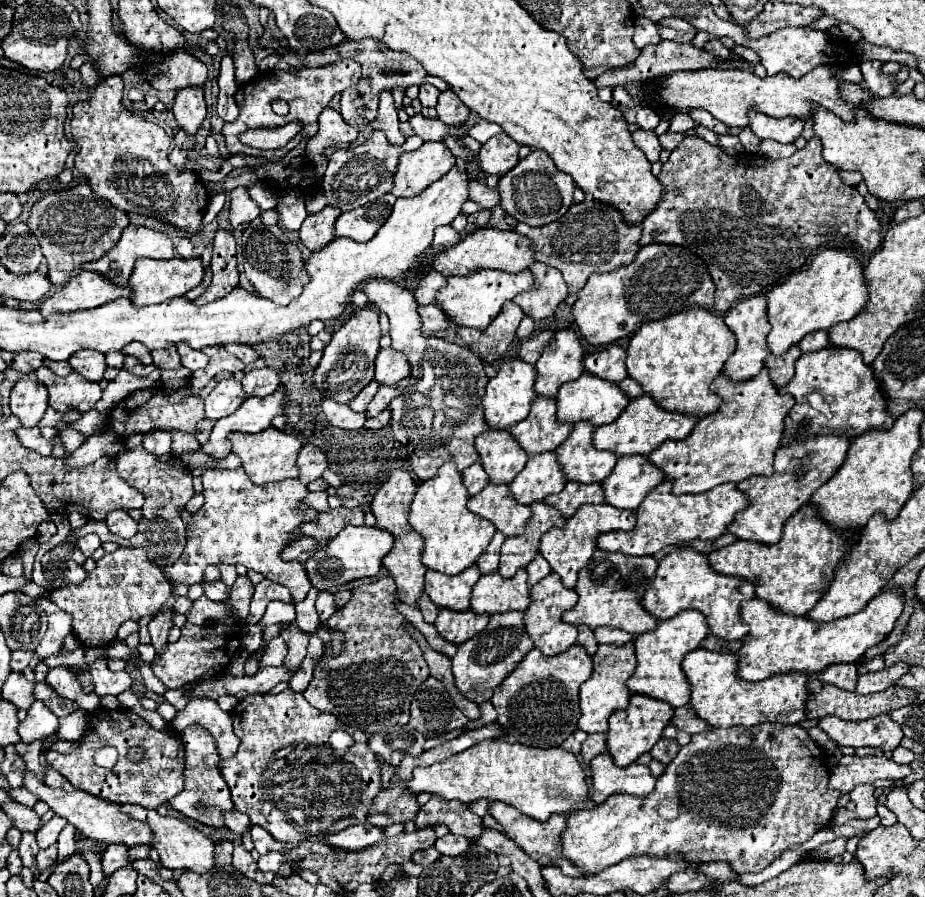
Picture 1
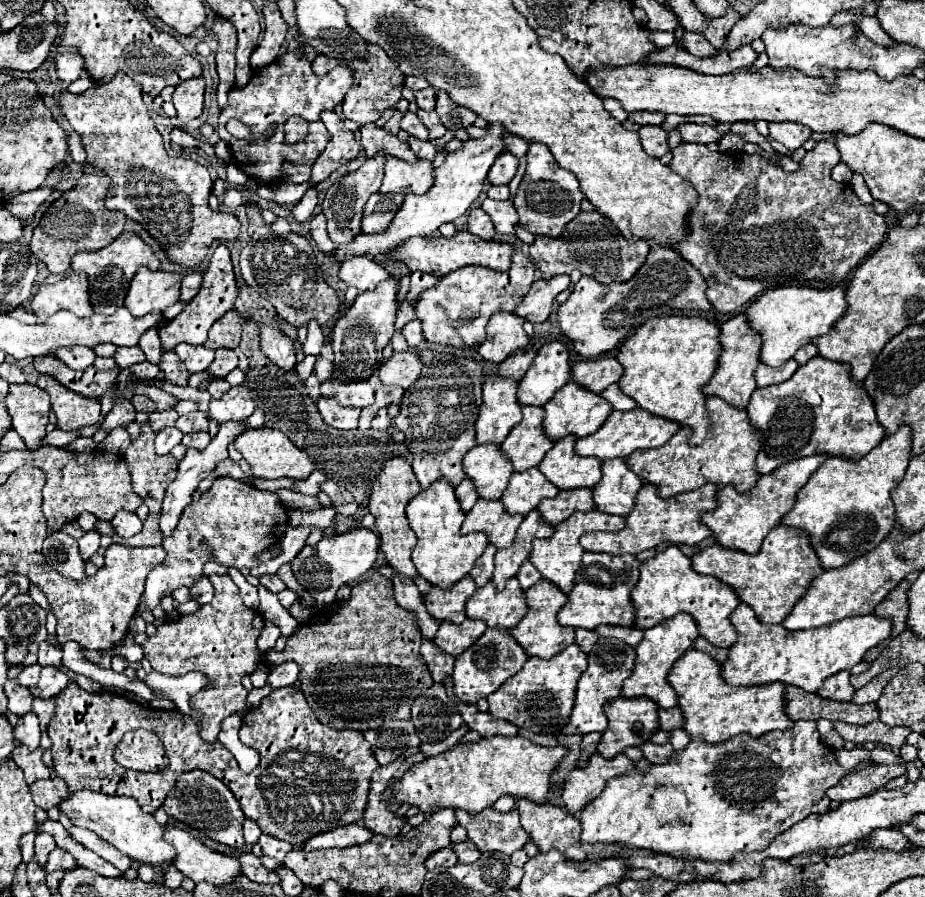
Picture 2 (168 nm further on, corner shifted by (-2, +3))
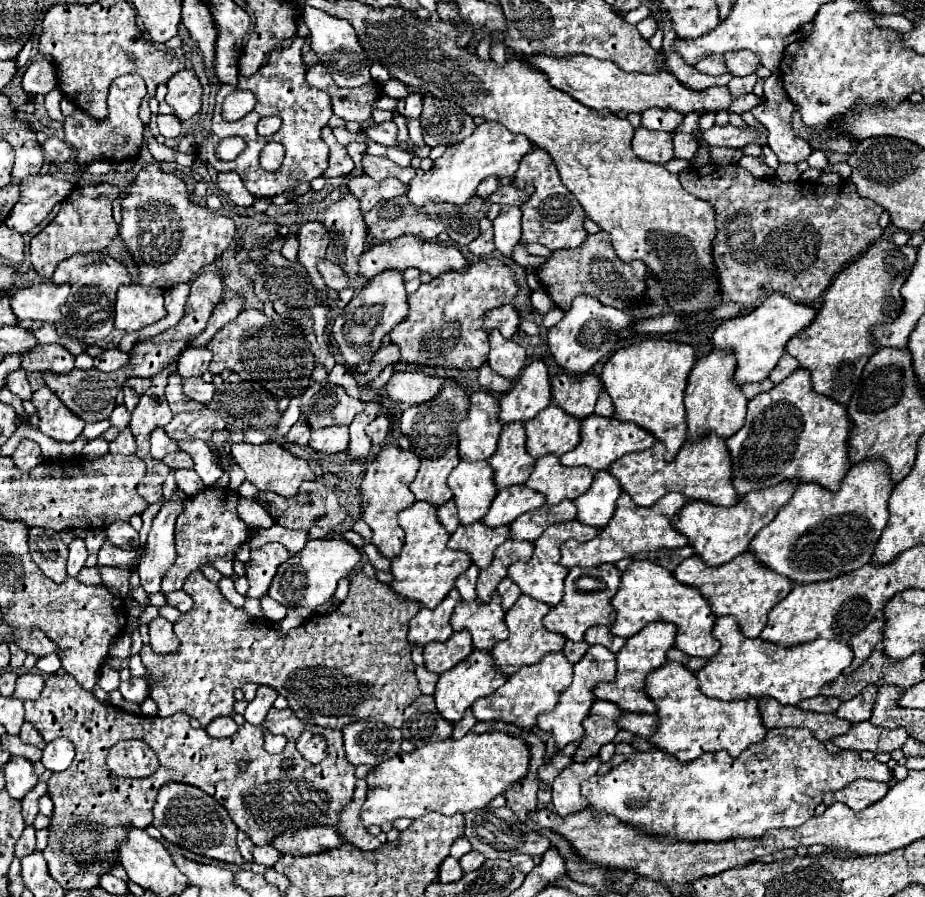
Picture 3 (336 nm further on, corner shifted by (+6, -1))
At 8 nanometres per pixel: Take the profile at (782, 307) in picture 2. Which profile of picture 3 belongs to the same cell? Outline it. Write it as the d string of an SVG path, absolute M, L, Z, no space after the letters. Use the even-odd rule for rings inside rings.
M772 293L752 313L722 321L712 335L714 349L730 351L736 357L734 381L738 385L764 381L768 377L768 373L776 367L778 359L784 355L784 347L786 347L788 339L792 335L800 333L802 329L806 329L814 317L816 317L816 309L802 305L802 303L796 303L780 293Z

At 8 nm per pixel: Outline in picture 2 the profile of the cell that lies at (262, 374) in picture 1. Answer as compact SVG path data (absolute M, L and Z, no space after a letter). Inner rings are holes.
M248 383L232 387L222 399L210 401L210 411L206 413L210 419L216 419L218 423L224 421L240 421L248 419L256 409L254 391L248 387Z

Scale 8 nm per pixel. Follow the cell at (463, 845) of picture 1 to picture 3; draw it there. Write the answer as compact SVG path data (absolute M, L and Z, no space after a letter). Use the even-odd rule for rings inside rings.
M470 851L470 853L466 853L466 855L460 859L460 865L462 865L464 873L470 873L470 871L480 869L480 865L482 865L484 861L486 861L486 857L484 857L482 853L478 853L478 851Z

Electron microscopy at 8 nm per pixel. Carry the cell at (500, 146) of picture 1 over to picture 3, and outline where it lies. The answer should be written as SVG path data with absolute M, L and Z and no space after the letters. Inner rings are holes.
M486 177L486 179L478 185L478 189L476 189L476 197L486 199L486 197L490 197L496 189L498 189L498 179L496 179L496 177Z

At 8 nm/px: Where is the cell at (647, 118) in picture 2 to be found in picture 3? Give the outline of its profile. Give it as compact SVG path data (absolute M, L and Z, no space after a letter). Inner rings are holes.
M648 109L642 113L642 127L672 133L682 123L682 119L684 115L672 109Z

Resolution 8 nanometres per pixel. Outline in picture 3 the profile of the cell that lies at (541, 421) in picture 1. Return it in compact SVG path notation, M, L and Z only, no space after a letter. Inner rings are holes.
M520 423L502 427L498 449L488 459L488 465L494 471L494 485L498 491L516 483L524 483L530 477L534 459L528 457L526 431Z

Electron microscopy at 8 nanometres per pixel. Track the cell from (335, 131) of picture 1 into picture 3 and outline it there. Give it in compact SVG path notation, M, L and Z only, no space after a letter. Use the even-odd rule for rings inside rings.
M324 127L322 139L324 139L324 141L328 143L328 147L330 147L330 165L328 165L326 173L324 173L324 177L330 179L330 177L344 177L344 175L348 175L348 173L354 169L354 161L352 161L350 155L346 153L346 147L340 145L340 143L334 139L330 127Z

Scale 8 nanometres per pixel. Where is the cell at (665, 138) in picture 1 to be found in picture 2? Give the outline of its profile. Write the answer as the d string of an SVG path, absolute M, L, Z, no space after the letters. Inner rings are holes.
M682 123L676 127L676 131L682 135L682 141L688 143L712 143L724 135L716 131L712 125L696 125L696 123Z

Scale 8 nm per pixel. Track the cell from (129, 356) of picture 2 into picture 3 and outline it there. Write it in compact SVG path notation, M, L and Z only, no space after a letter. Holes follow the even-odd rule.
M106 349L102 351L102 355L98 355L94 359L94 367L98 371L104 371L104 373L112 373L116 369L122 369L126 363L128 363L128 353L120 351L120 349Z

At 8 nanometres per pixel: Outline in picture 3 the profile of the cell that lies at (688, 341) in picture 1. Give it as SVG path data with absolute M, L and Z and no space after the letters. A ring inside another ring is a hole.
M642 339L618 349L606 361L600 375L604 391L612 397L614 403L614 417L636 423L662 441L666 445L666 461L672 461L686 441L684 389L694 363L694 347L690 345L666 339Z

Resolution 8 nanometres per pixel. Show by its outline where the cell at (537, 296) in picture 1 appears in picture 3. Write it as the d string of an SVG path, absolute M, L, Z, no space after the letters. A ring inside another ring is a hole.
M512 305L490 309L484 315L484 331L490 333L492 329L498 329L506 339L512 339L512 335L518 331L518 325L520 325L520 315Z

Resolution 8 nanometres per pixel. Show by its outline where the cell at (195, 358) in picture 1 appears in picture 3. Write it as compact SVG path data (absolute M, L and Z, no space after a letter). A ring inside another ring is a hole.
M188 347L184 353L180 353L178 359L178 375L182 379L190 377L202 377L208 369L208 363L212 361L212 353L206 347Z

